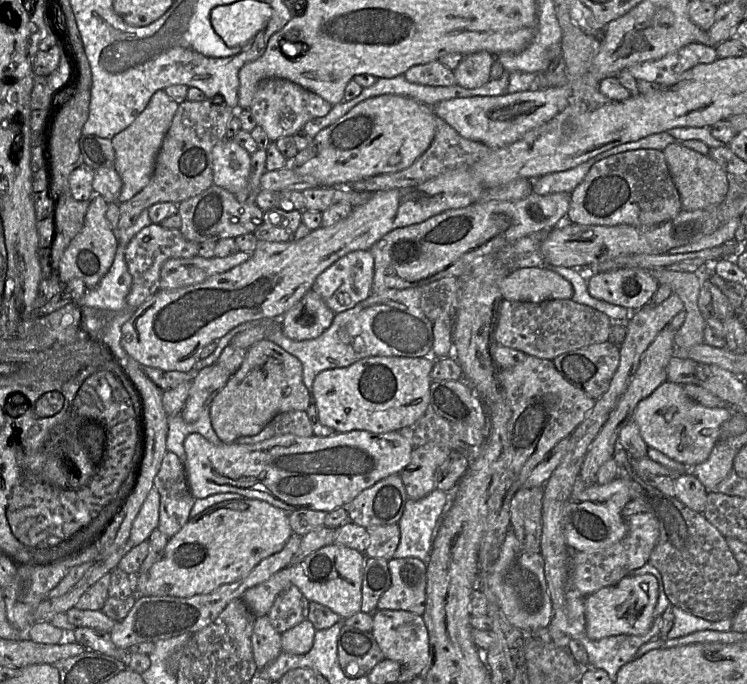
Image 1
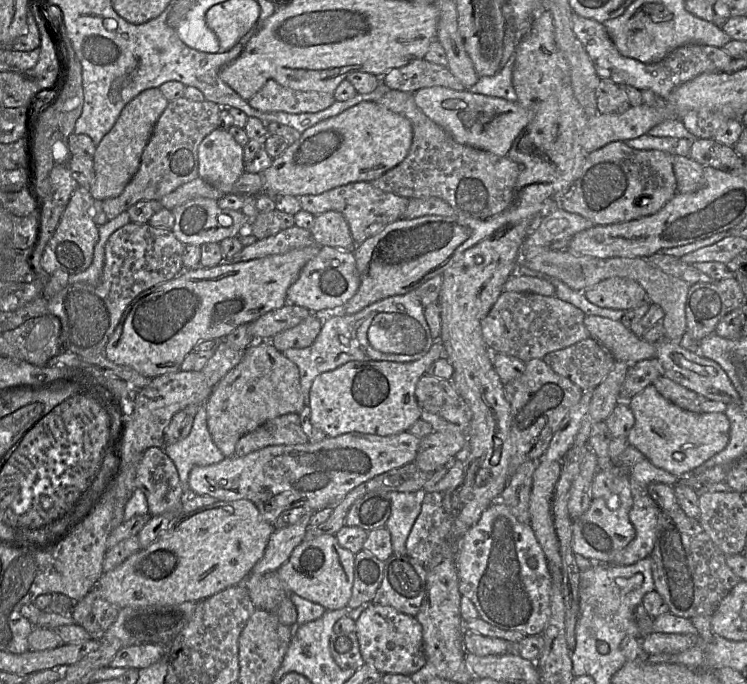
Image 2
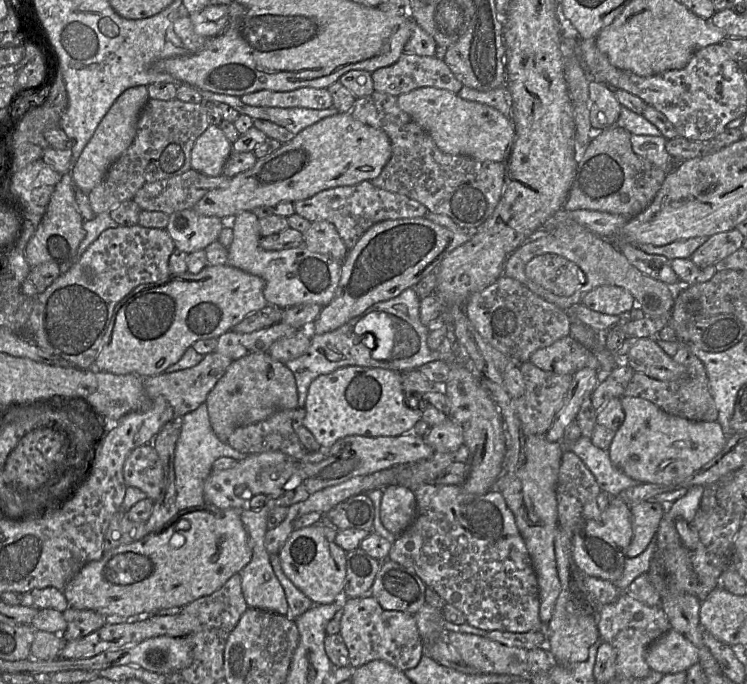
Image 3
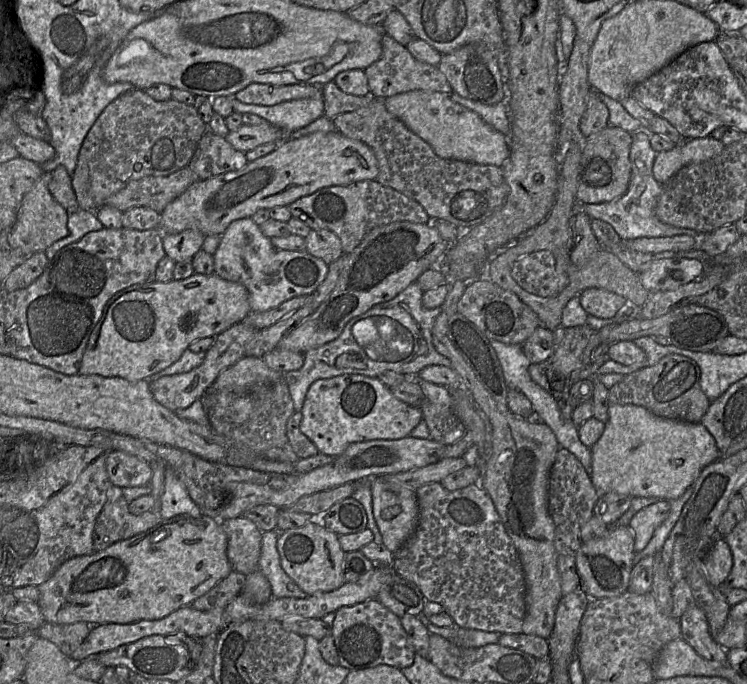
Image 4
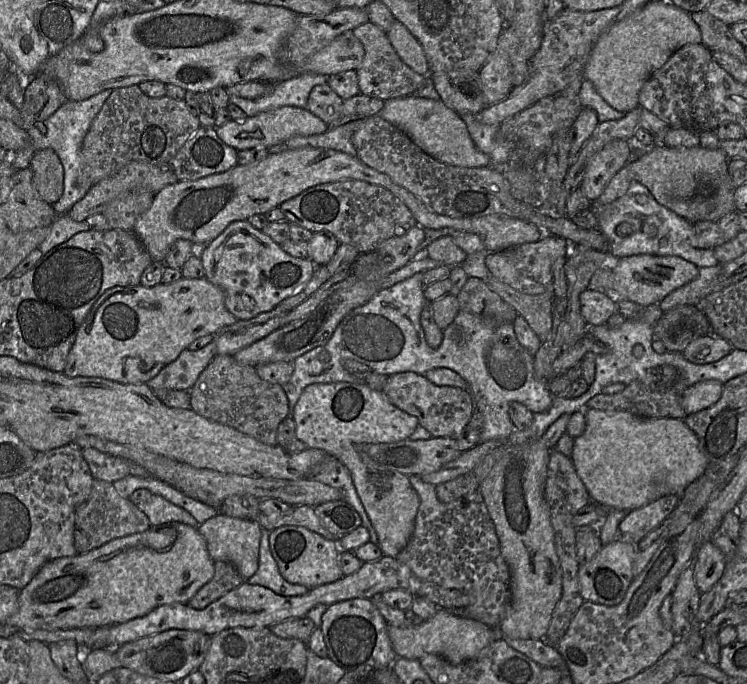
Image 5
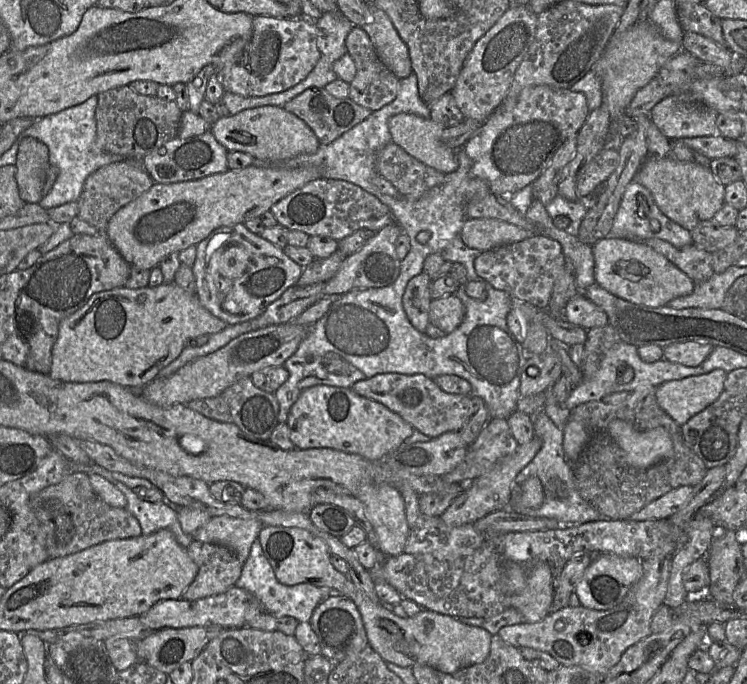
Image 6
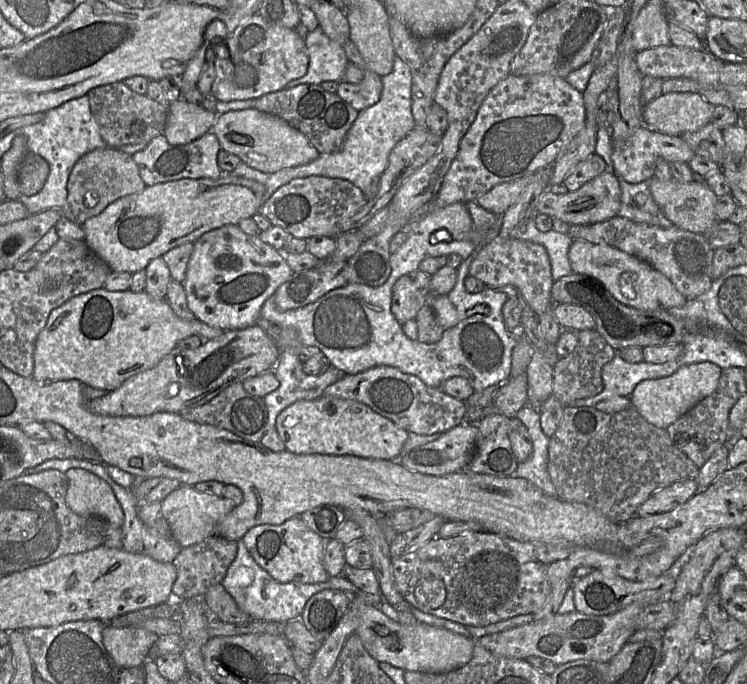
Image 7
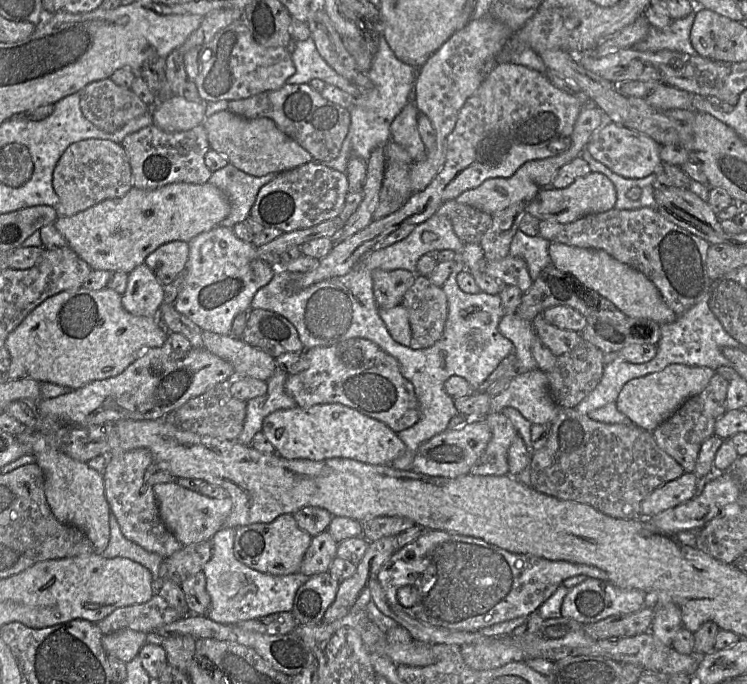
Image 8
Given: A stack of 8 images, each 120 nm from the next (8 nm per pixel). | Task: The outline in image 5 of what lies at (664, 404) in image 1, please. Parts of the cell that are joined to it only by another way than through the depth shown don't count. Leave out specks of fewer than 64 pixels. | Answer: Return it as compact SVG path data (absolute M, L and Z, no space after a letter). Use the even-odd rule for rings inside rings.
M586 409L584 412L586 428L582 435L574 438L571 460L575 470L586 486L591 499L604 507L617 510L634 510L668 495L680 495L684 490L697 480L706 470L708 461L699 449L699 441L696 434L687 426L684 420L674 418L644 418L627 411L603 411Z

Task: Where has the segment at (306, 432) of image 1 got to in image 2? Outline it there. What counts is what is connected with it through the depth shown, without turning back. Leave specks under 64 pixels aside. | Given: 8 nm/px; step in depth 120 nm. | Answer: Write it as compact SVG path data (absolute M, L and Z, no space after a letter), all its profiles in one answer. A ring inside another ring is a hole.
M290 413L267 421L254 431L242 436L235 446L235 456L245 456L268 446L306 444L308 437L304 433L298 414Z

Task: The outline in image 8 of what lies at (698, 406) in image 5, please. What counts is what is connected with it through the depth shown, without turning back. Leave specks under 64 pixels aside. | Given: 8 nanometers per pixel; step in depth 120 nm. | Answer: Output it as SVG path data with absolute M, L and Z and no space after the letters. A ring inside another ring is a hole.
M671 364L659 372L629 380L615 403L617 409L636 426L652 432L690 397L702 392L715 371L709 367Z

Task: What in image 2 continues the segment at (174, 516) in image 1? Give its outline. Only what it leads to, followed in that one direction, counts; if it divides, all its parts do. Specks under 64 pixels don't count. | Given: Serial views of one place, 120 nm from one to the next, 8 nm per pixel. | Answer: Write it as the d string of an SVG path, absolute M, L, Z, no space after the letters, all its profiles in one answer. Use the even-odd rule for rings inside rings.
M150 447L137 464L135 487L146 496L150 516L183 509L184 490L164 447Z

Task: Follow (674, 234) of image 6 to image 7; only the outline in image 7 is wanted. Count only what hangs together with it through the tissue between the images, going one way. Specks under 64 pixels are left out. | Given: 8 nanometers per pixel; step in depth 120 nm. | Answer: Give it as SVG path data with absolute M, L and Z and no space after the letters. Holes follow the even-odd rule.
M618 178L621 189L621 206L618 215L631 221L644 223L662 228L672 228L675 225L666 218L659 206L655 203L650 191L650 180L637 184L626 182ZM643 193L646 196L643 204L637 205L635 196Z

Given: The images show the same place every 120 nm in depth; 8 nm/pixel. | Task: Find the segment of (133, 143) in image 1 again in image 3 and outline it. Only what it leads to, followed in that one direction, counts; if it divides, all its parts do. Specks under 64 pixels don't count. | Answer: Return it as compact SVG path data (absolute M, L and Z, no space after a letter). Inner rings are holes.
M147 86L129 88L115 100L105 114L70 173L75 186L84 194L88 195L102 182L110 166L132 144L136 135L140 113L149 99Z

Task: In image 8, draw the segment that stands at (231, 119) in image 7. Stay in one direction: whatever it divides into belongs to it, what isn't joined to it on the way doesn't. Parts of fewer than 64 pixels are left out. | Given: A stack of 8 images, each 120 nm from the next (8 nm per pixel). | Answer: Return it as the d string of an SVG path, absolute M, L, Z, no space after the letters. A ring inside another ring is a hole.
M226 109L206 118L203 125L210 149L223 155L229 164L255 177L285 172L313 160L306 149L280 131L269 118L247 119Z

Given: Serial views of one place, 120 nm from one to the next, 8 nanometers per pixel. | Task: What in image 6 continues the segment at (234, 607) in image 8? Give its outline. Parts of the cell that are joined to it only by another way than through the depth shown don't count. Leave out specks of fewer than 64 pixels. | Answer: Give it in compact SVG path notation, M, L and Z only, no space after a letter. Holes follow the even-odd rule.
M257 539L251 547L247 561L243 564L241 576L235 586L252 593L259 600L265 613L276 617L293 617L300 623L309 623L315 608L334 592L329 587L319 588L311 584L294 586L281 584L277 580L273 567L265 557Z

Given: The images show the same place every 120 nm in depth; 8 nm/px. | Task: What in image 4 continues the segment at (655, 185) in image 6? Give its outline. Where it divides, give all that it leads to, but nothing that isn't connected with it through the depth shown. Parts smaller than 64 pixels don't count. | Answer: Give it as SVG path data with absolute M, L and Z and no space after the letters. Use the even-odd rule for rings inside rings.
M710 136L683 141L668 151L657 153L653 163L653 177L660 184L669 181L681 168L707 161L719 155L724 144Z

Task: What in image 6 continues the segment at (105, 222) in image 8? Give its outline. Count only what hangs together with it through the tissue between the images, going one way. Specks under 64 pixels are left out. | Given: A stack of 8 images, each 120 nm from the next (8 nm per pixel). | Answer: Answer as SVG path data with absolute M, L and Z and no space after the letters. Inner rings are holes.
M251 165L192 181L170 184L154 183L149 190L113 215L104 234L132 267L151 270L158 267L169 254L180 252L192 245L196 246L220 227L243 224L249 219L260 217L261 214L270 210L273 204L291 192L320 178L322 177L316 168L274 169Z

